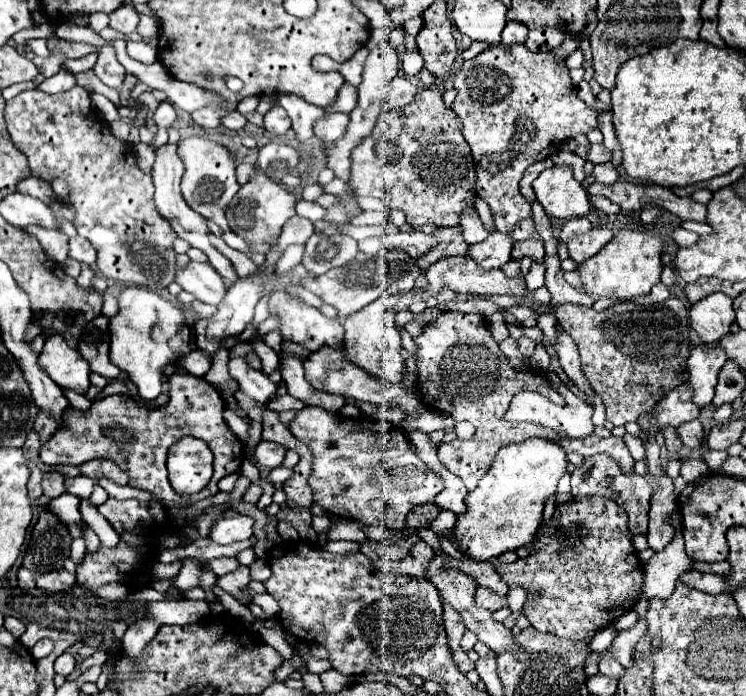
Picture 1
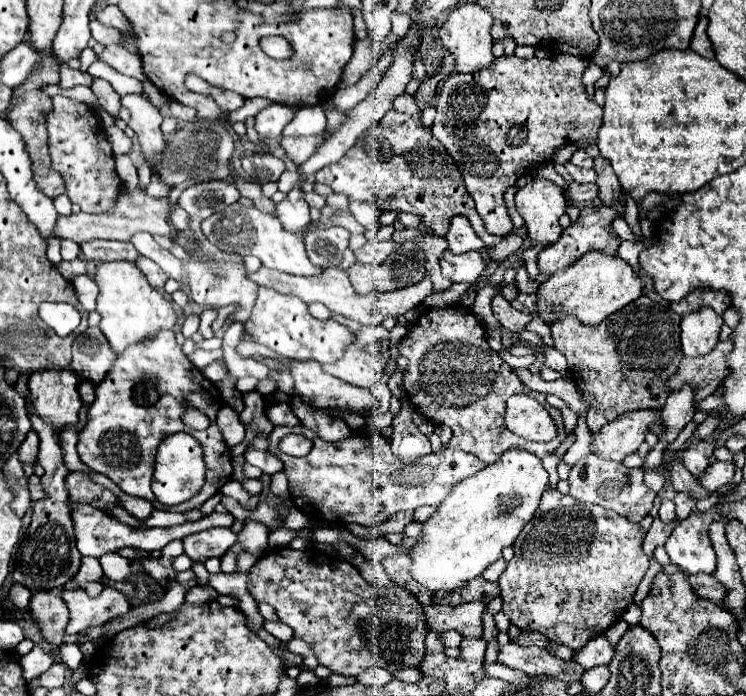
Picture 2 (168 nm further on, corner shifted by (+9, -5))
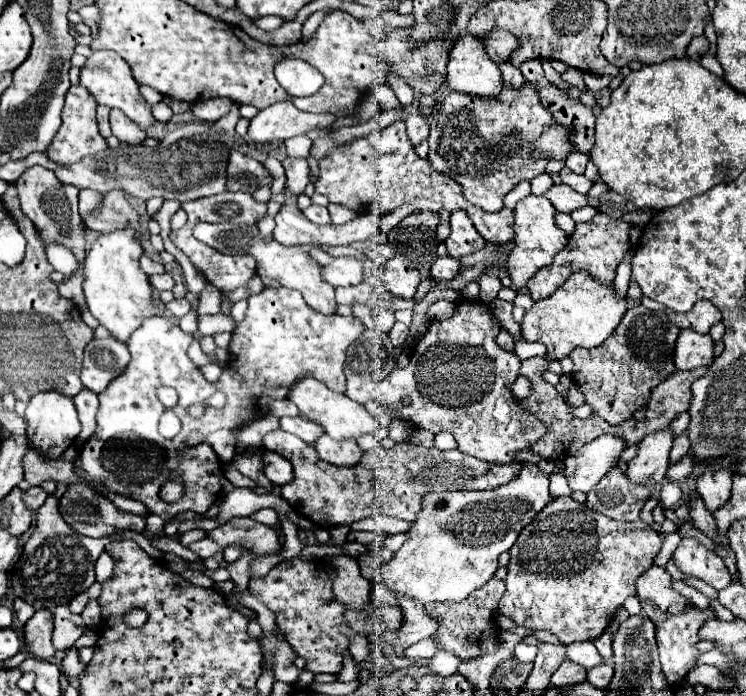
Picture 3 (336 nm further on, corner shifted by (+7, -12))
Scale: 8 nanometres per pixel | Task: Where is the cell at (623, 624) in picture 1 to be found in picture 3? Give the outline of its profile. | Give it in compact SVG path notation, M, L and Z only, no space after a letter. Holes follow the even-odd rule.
M606 630L598 640L594 640L598 652L600 652L604 658L612 658L612 638L614 638L614 632Z

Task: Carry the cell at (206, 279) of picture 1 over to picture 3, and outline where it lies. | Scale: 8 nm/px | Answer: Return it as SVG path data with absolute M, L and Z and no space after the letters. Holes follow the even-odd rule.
M122 190L108 192L102 202L102 212L100 214L90 212L86 216L86 226L100 234L116 232L118 228L134 228L134 240L138 240L138 244L142 246L148 244L148 238L142 234L140 216L130 206L130 202L124 198Z

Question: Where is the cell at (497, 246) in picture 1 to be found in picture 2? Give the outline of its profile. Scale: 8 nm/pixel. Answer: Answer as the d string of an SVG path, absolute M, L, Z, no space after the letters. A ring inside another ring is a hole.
M444 251L440 255L442 275L452 283L474 283L484 271L484 259L480 253L462 253L454 255Z

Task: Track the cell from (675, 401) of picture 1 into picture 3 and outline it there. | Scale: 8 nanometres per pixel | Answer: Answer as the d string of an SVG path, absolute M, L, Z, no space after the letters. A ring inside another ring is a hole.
M602 434L602 436L594 438L592 442L584 444L582 448L578 448L576 452L572 452L570 456L564 458L566 468L564 468L562 474L566 476L568 486L570 486L572 490L590 492L592 486L598 484L598 480L600 480L606 472L610 472L614 466L618 466L618 462L620 462L620 454L622 454L626 448L628 448L628 444L626 444L620 436L610 436L610 434Z

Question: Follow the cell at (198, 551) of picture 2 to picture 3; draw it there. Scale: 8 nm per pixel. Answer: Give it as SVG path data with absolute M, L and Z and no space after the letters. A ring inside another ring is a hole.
M206 537L198 540L198 542L194 542L194 544L190 546L190 550L192 550L192 552L196 552L198 557L202 560L223 551L223 549L210 537Z

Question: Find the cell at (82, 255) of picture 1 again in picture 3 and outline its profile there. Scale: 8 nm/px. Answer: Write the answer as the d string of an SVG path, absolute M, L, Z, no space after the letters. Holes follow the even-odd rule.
M142 256L142 260L140 260L140 266L142 266L142 270L148 274L148 276L152 276L152 274L162 274L162 272L166 272L166 268L162 266L162 264L158 264L158 262L154 262L154 260L150 260L148 256Z

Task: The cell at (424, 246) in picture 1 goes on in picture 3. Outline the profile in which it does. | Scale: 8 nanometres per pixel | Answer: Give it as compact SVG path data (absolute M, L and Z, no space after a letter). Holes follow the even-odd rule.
M334 258L332 264L324 266L324 280L332 286L356 286L362 282L364 258Z

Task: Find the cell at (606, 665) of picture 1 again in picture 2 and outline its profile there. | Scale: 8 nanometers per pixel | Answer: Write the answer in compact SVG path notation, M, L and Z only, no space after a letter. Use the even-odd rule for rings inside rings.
M604 635L594 637L592 641L588 641L588 645L580 647L578 651L574 651L574 661L580 663L584 669L596 667L596 665L608 665L614 657L614 649L612 645L606 641Z

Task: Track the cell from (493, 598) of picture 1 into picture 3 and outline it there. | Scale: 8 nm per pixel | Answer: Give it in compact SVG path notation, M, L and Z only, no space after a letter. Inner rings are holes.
M394 592L394 598L402 606L404 624L398 632L390 632L390 636L386 636L386 640L392 646L396 646L396 650L408 648L408 646L416 644L418 640L430 638L430 636L434 636L434 632L438 632L438 622L424 610L424 606L420 602L410 600L410 596L398 596L398 592Z

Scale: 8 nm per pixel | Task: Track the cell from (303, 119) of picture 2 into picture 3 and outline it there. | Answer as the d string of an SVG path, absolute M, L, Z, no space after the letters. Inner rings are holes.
M302 134L302 136L296 136L296 138L290 138L284 142L286 150L290 156L298 156L298 158L308 158L308 152L310 152L310 146L312 146L312 140Z

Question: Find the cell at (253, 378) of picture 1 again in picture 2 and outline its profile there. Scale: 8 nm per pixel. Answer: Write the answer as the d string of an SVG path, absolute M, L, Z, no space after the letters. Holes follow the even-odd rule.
M246 393L244 395L244 411L240 413L240 421L244 425L252 425L256 435L268 437L274 429L274 425L264 415L264 397L260 393Z

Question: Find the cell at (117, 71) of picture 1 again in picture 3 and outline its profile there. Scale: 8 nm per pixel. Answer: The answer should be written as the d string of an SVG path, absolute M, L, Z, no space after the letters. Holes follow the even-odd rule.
M120 110L110 112L110 126L112 126L112 134L122 142L140 144L146 138L146 132L142 132L134 122L130 122Z

